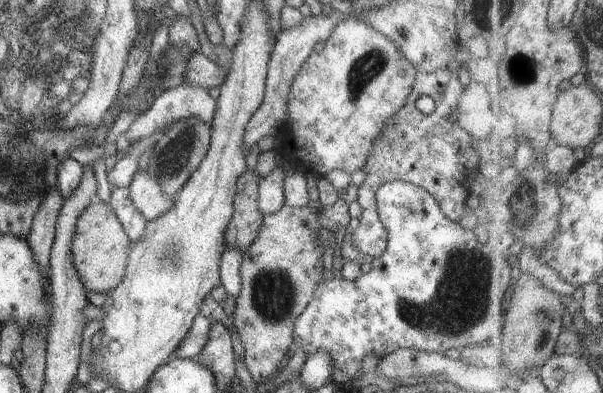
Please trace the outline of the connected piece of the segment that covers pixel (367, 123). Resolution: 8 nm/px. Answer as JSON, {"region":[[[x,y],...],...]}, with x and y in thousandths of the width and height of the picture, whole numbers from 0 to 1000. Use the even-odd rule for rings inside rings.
{"region":[[[587,41],[559,53],[546,79],[534,125],[526,135],[514,132],[514,140],[507,145],[504,160],[501,160],[498,176],[481,209],[479,244],[476,252],[476,313],[463,349],[464,361],[458,384],[461,399],[473,402],[483,417],[484,427],[493,427],[502,440],[527,440],[529,448],[536,448],[539,440],[551,435],[551,430],[566,430],[575,443],[599,430],[607,397],[612,392],[617,356],[622,356],[622,349],[632,336],[632,323],[638,321],[645,293],[650,293],[668,270],[672,247],[677,242],[687,211],[688,186],[688,170],[670,145],[670,137],[665,137],[657,109],[637,94],[637,89],[627,84],[622,74],[617,74],[605,53],[595,51]]]}

